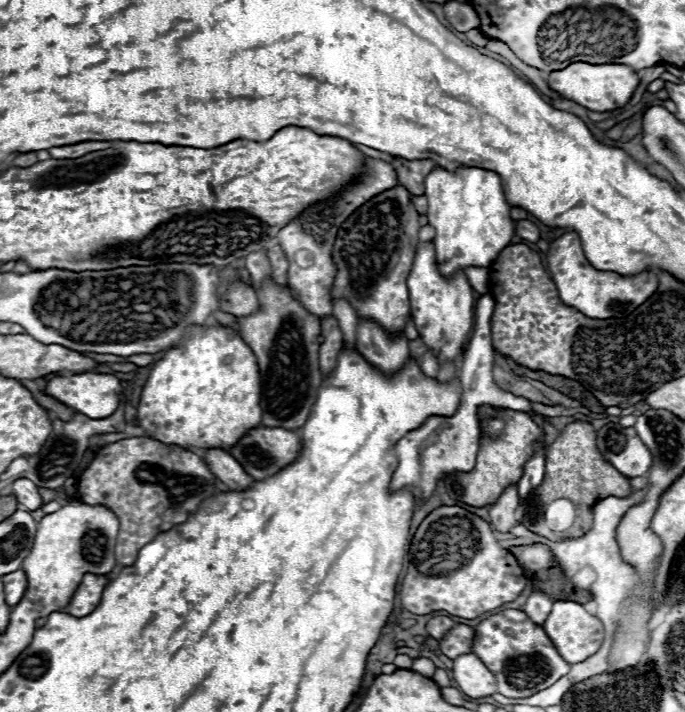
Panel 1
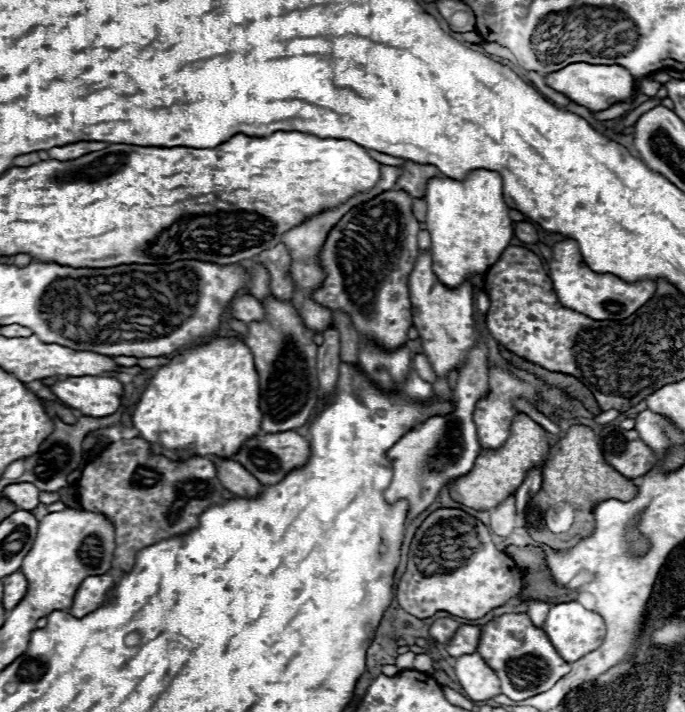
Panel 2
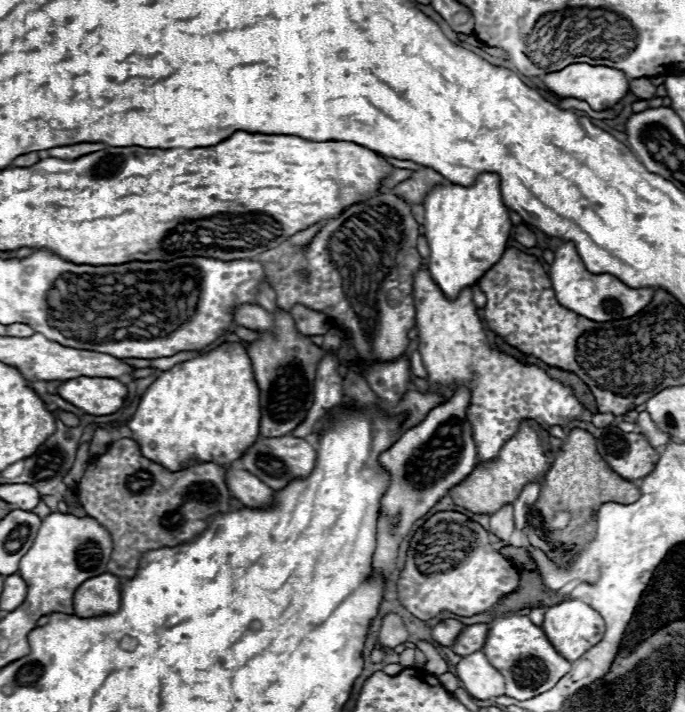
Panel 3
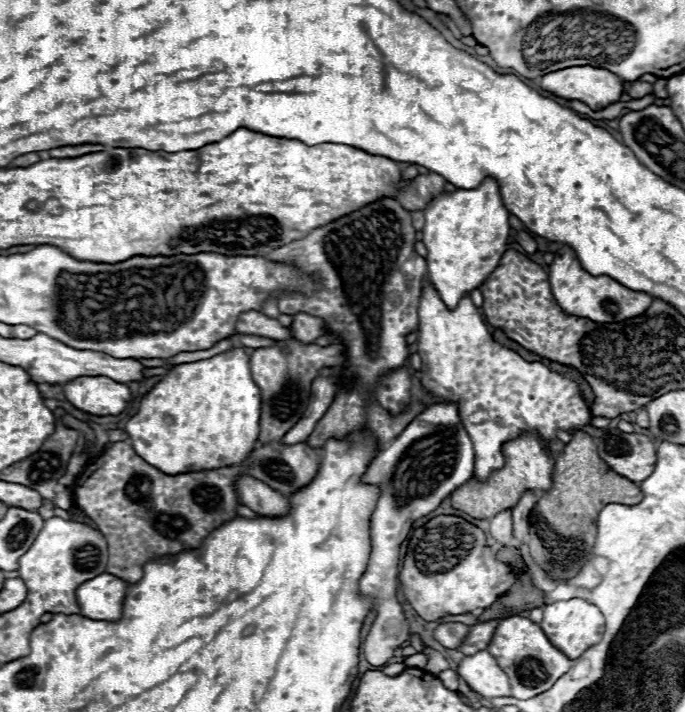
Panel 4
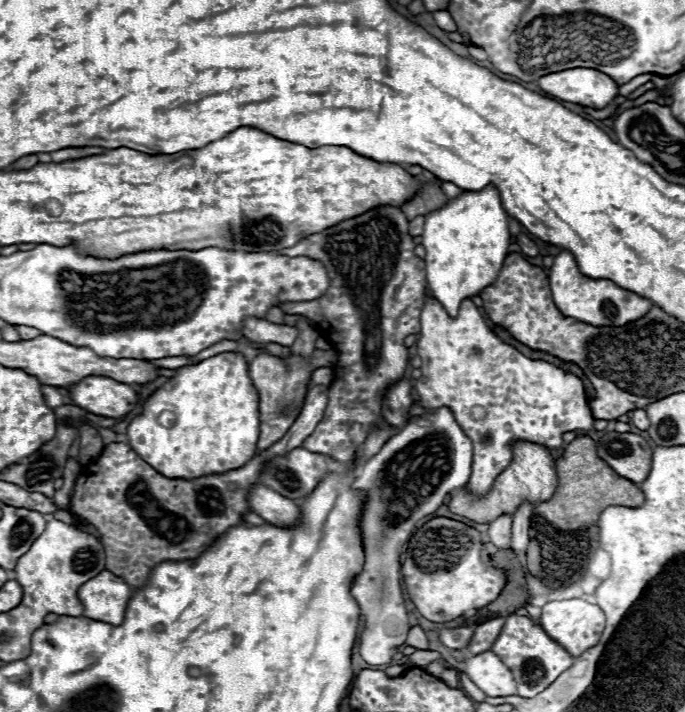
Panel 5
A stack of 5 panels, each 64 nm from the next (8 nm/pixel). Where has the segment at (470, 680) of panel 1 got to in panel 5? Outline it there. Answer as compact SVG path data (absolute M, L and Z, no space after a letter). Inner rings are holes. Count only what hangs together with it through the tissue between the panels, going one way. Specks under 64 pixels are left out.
M482 652L464 660L466 674L486 696L512 696L516 694L516 680L512 672L494 652Z

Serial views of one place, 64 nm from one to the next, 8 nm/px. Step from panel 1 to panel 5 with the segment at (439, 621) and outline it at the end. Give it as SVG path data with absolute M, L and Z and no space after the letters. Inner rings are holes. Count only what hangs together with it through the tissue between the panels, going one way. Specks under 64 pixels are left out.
M462 626L462 628L452 628L452 630L442 630L440 640L444 646L460 650L460 648L468 646L468 642L472 640L472 634L474 634L474 628Z

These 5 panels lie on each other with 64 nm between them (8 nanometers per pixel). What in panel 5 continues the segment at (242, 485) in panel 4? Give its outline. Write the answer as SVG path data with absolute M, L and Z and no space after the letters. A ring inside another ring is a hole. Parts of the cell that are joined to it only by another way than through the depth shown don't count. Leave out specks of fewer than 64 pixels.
M262 484L252 488L248 500L250 508L274 526L296 526L296 522L300 520L300 508L294 500L284 498Z

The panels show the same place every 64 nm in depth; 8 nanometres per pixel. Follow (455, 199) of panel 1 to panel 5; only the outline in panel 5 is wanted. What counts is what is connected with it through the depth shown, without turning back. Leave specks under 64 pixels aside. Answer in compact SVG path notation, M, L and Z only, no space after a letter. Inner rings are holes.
M488 186L480 192L462 192L444 208L430 212L424 224L422 246L426 250L424 264L430 294L456 318L462 300L478 296L486 286L496 282L500 266L508 256L508 214L502 208L498 190Z

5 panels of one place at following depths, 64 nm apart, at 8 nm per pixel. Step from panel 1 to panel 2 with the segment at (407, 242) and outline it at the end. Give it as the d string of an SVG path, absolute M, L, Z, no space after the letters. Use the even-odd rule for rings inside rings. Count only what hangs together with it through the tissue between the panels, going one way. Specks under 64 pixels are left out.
M386 190L336 222L318 254L326 278L312 300L332 312L346 312L360 340L374 340L384 350L398 350L408 340L412 302L408 278L420 256L416 236L420 222L412 214L412 198L402 190Z

